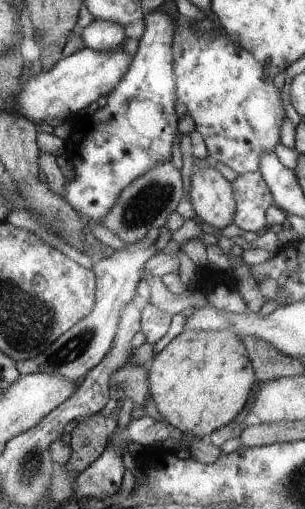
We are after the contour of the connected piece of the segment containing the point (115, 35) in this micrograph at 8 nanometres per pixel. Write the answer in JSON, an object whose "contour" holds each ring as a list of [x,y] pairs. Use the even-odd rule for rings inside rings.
{"contour":[[[94,18],[91,24],[83,28],[81,37],[85,47],[106,51],[121,47],[125,40],[124,29],[121,23]]]}

